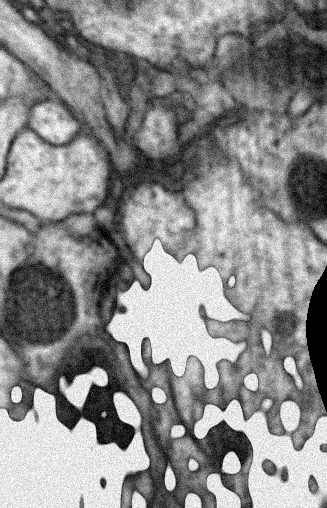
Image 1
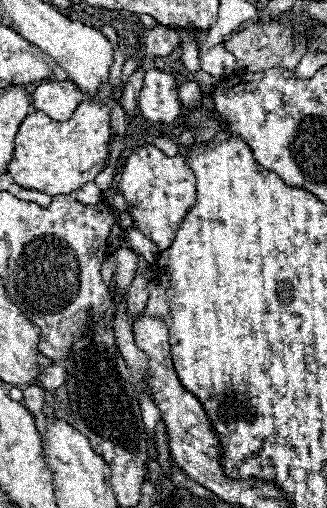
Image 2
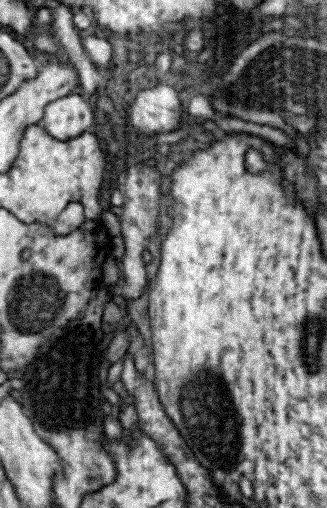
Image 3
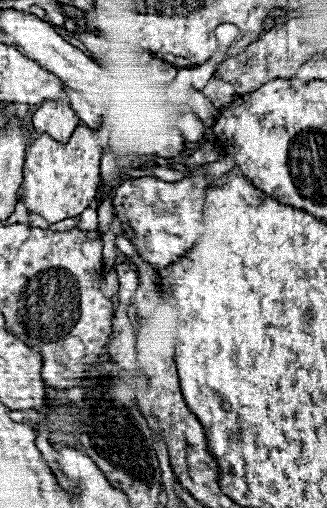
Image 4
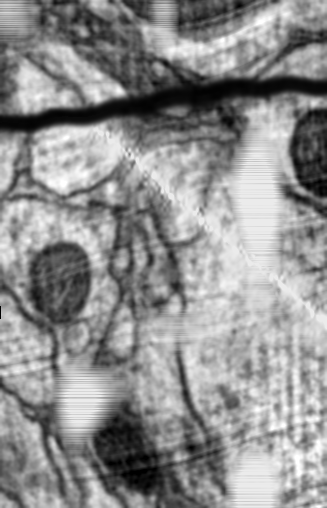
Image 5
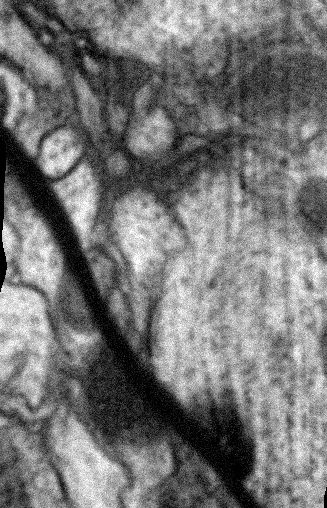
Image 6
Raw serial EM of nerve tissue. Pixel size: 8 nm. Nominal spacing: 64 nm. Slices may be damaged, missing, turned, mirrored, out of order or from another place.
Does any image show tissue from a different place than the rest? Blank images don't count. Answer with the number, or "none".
none

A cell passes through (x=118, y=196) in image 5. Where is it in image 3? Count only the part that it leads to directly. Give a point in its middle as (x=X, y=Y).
(x=72, y=218)

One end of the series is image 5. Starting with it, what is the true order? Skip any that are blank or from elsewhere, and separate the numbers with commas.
5, 4, 2, 1, 6, 3

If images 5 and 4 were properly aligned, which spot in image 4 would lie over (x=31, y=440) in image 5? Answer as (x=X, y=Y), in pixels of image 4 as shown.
(x=20, y=443)

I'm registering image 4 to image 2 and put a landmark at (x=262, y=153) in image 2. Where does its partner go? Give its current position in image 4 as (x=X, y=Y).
(x=262, y=172)

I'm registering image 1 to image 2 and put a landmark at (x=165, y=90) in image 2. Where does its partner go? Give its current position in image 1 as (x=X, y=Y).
(x=165, y=131)

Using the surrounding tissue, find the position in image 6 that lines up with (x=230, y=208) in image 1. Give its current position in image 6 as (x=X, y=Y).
(x=227, y=230)

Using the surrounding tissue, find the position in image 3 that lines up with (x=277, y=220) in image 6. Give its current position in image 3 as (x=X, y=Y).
(x=276, y=209)

